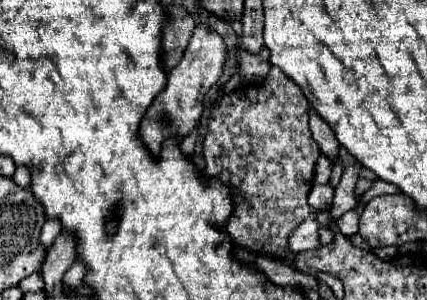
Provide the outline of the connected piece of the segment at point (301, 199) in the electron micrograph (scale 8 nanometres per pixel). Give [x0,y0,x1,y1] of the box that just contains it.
[204,68,330,266]

